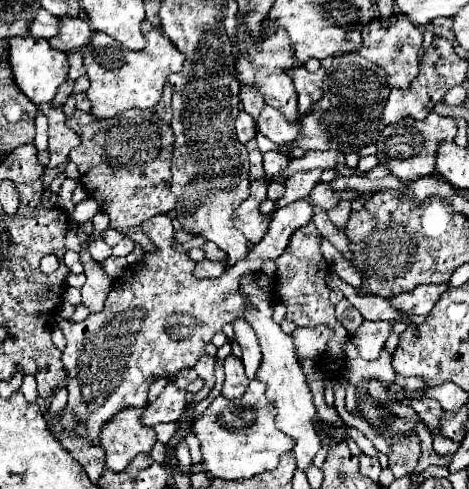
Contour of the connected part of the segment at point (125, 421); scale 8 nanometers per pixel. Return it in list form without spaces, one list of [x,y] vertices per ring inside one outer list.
[[[144,408],[122,410],[104,426],[100,446],[106,452],[106,466],[110,470],[126,470],[136,454],[148,454],[156,444],[154,430],[140,422],[142,412]]]

